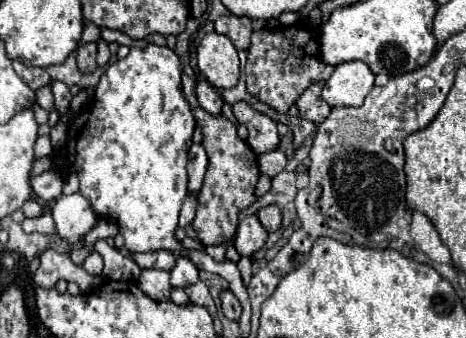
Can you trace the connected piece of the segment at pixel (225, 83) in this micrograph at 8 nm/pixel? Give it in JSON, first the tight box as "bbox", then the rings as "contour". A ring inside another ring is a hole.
{"bbox":[198,31,240,89],"contour":[[[216,31],[204,35],[198,49],[198,69],[216,87],[230,89],[238,83],[240,63],[232,41]]]}

